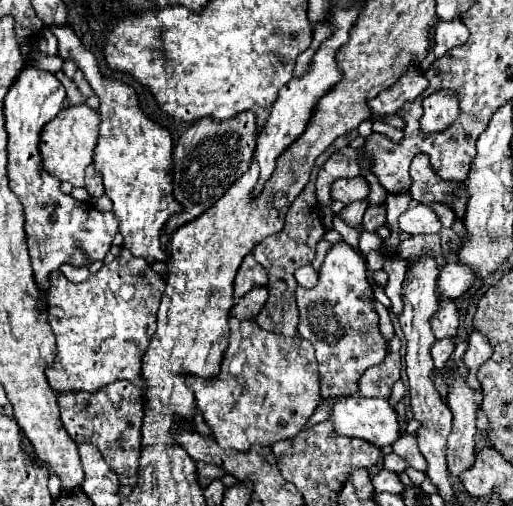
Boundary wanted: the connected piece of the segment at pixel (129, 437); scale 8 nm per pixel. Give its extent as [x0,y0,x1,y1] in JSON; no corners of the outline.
[59,381,143,485]

